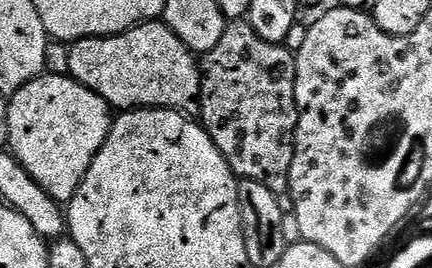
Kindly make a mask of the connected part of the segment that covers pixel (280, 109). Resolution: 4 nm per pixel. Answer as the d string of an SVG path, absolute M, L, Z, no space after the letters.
M232 19L225 33L221 33L221 41L217 41L208 55L202 56L199 68L198 118L213 145L217 145L221 157L225 157L231 171L240 180L257 181L280 197L288 194L289 173L295 156L295 130L299 120L295 96L295 57L292 48L289 48L257 37L253 25L246 19Z

